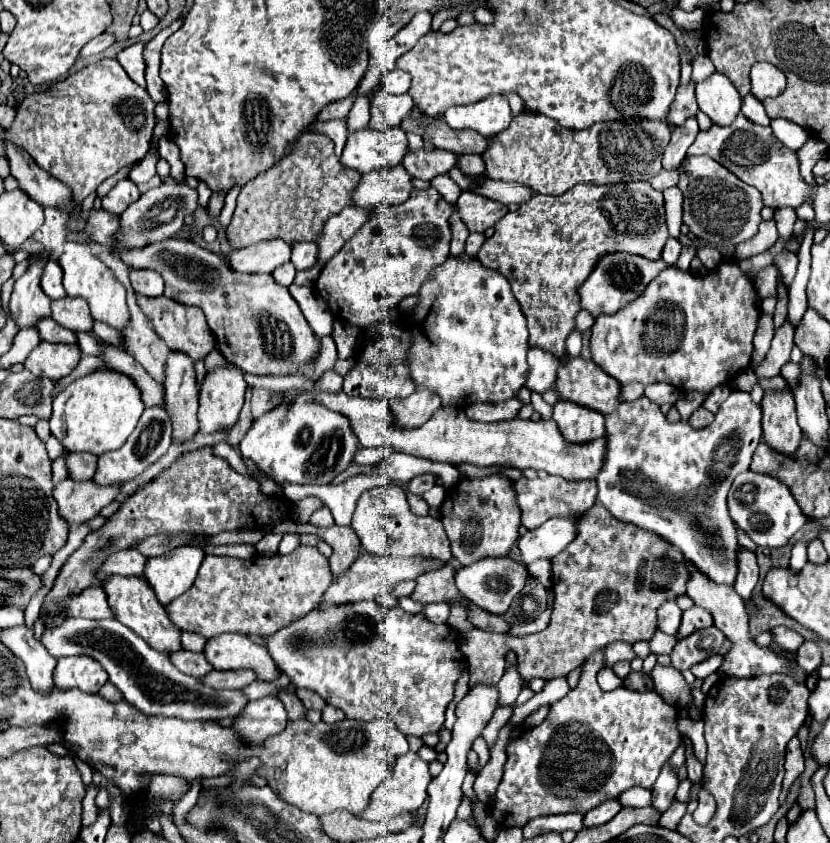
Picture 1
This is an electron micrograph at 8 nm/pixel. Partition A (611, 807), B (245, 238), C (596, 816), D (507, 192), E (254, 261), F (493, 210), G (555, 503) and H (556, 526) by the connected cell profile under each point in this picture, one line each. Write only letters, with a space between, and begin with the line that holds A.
A C
B
D
E
F
G
H

